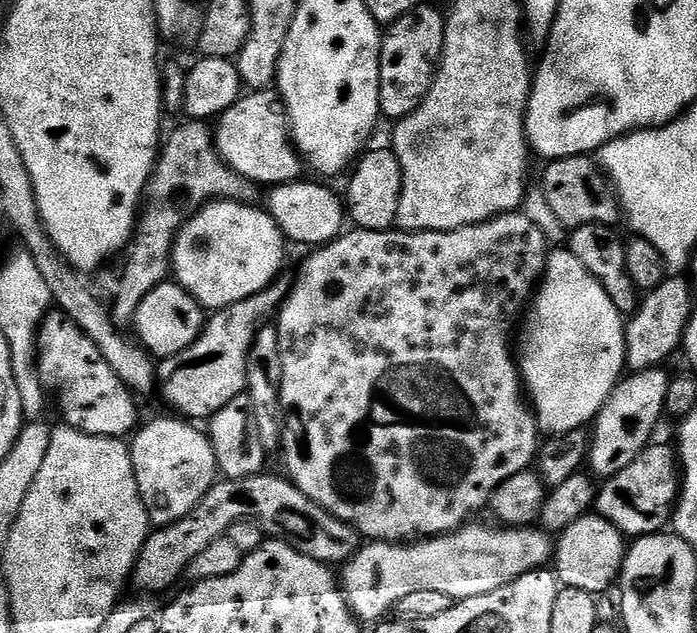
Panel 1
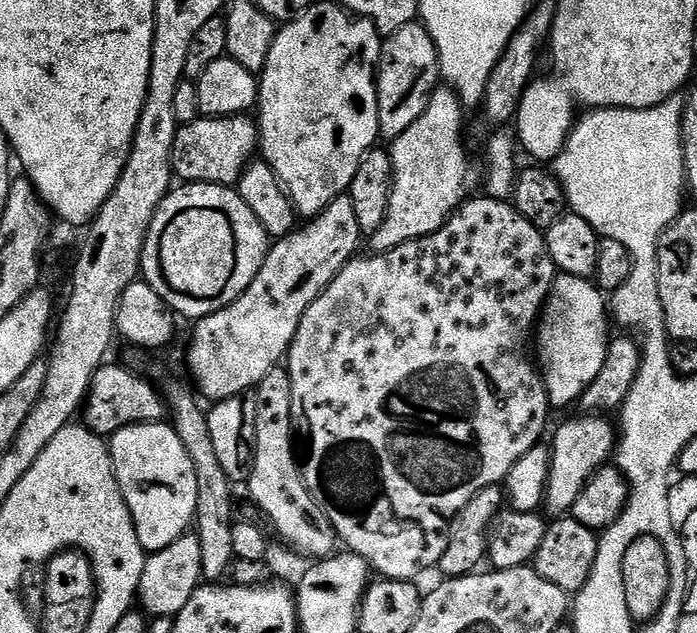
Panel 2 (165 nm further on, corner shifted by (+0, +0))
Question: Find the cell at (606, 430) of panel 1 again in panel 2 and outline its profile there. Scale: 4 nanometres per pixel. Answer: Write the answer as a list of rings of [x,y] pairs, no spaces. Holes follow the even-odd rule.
[[[580,414],[577,420],[568,420],[550,439],[552,461],[550,478],[544,495],[543,511],[549,517],[559,518],[569,515],[578,502],[578,494],[588,485],[588,479],[599,468],[605,467],[613,459],[618,439],[618,428],[611,419],[600,414]]]

